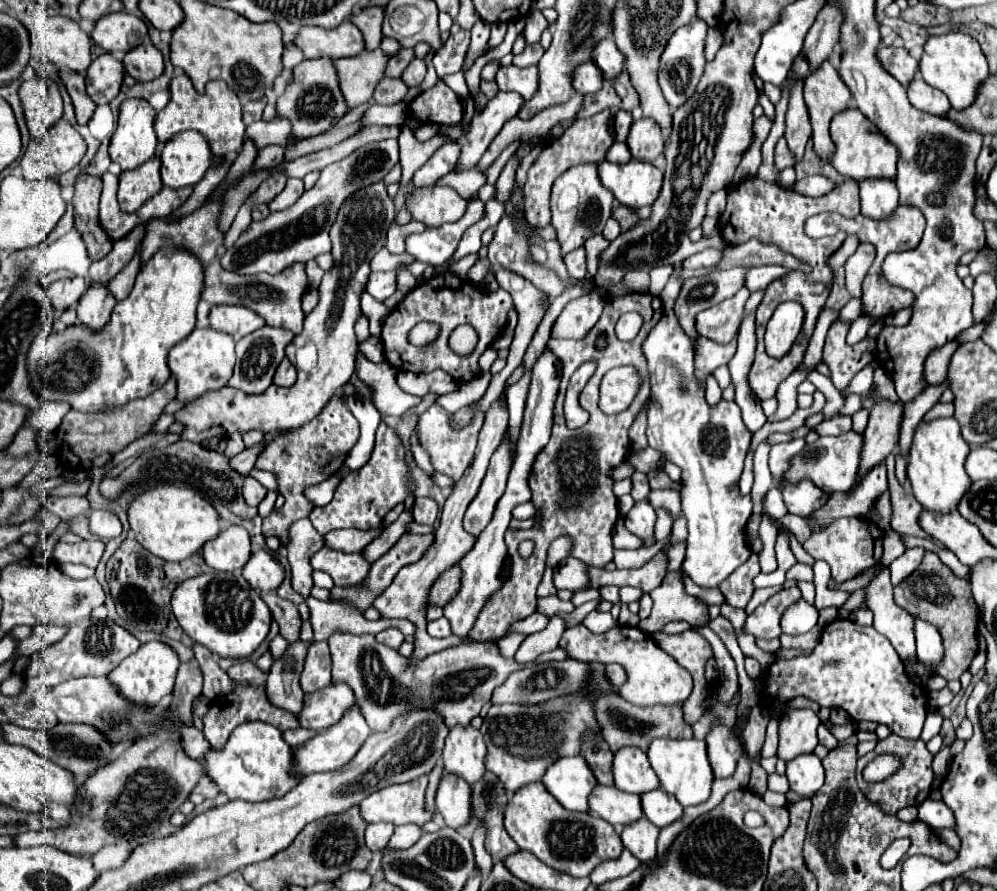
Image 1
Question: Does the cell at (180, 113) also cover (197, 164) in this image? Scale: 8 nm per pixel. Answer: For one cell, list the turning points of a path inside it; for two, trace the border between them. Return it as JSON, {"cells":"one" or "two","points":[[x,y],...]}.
{"cells":"two","points":[[160,156],[165,148],[165,144],[171,138],[174,138],[179,132],[194,130],[200,132],[207,139],[213,158]]}

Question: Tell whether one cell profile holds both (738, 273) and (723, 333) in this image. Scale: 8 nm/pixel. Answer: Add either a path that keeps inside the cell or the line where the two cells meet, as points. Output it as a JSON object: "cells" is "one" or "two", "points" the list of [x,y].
{"cells":"two","points":[[698,335],[696,329],[697,314],[728,300],[741,288],[745,287]]}

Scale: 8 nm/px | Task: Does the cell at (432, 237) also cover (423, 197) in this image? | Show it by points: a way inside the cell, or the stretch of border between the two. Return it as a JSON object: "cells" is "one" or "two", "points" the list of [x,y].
{"cells":"two","points":[[426,227],[438,228],[439,226],[460,220],[465,215],[468,206],[468,201]]}

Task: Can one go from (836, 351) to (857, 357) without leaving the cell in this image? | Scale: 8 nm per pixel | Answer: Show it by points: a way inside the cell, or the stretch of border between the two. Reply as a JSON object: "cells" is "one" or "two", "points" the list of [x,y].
{"cells":"one","points":[[847,351]]}

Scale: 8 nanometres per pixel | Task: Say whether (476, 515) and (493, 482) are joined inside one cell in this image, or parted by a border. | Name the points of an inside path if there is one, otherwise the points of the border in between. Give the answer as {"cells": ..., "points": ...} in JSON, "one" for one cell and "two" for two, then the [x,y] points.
{"cells":"one","points":[[481,512]]}

